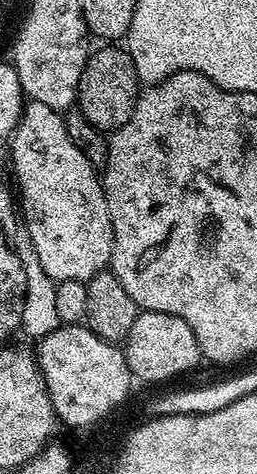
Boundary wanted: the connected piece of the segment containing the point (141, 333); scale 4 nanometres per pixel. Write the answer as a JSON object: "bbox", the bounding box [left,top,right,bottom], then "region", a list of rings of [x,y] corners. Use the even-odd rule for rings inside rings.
{"bbox":[125,311,203,384],"region":[[[140,311],[139,317],[133,322],[133,330],[129,330],[125,355],[132,377],[147,384],[159,384],[162,380],[183,376],[203,360],[203,351],[197,346],[197,338],[193,338],[193,330],[189,330],[186,322],[181,322],[181,318],[173,314],[145,311]]]}

